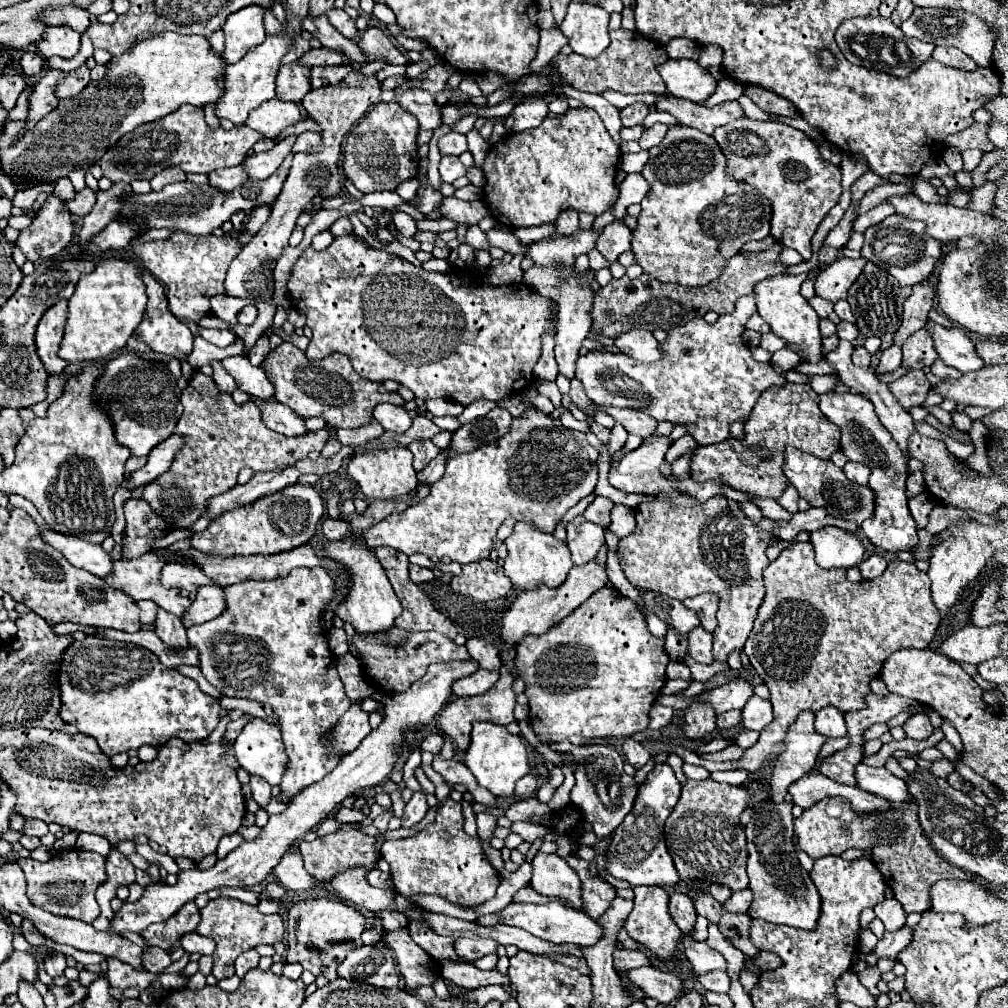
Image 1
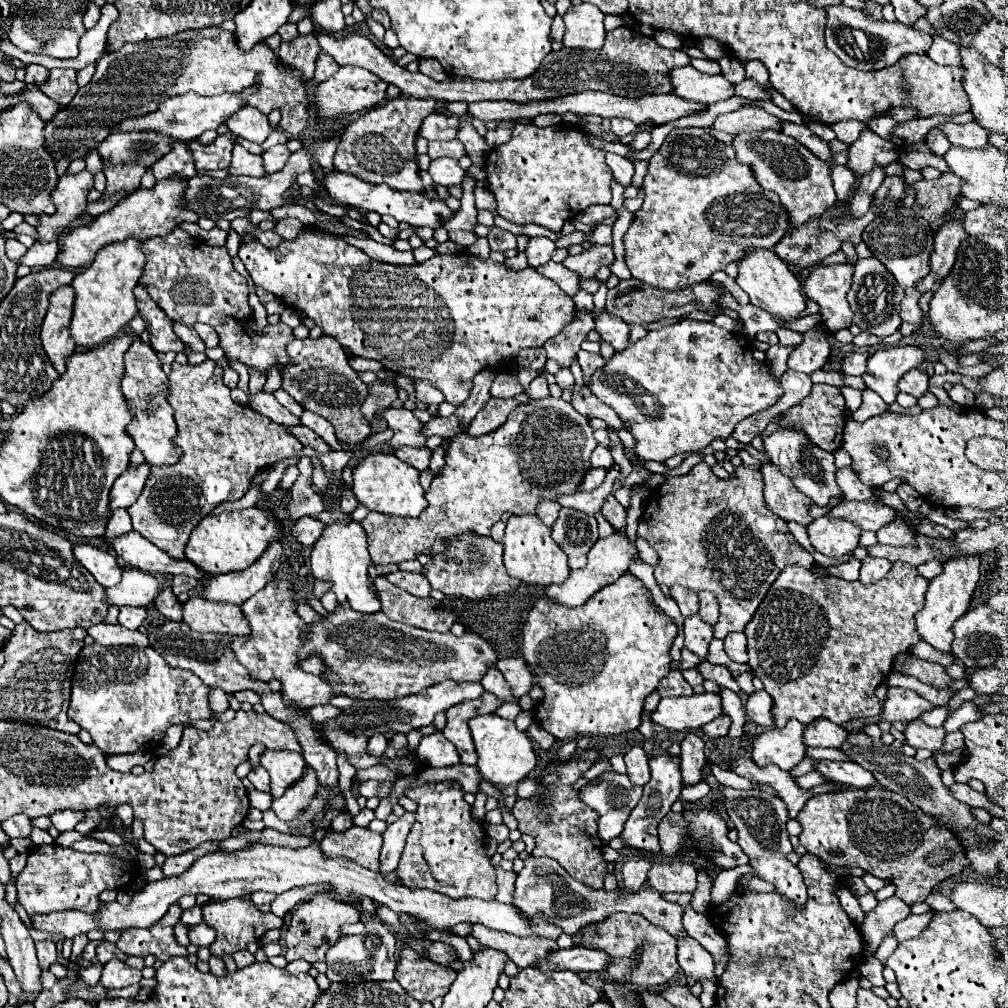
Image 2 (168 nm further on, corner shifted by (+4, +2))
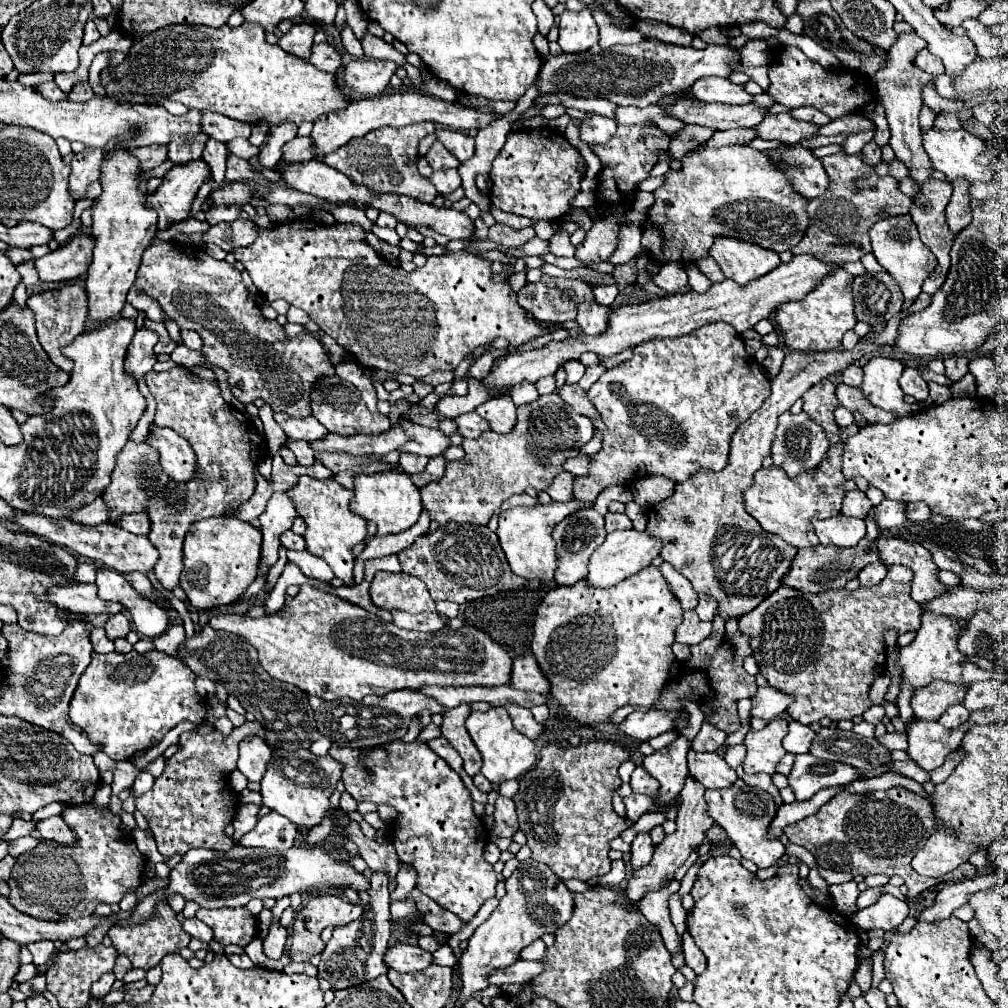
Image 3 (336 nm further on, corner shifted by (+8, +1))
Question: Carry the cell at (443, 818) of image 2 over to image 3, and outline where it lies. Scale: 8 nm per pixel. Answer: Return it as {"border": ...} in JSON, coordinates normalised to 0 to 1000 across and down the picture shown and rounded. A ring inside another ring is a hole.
{"border":[[[388,735],[366,747],[328,739],[326,749],[340,759],[342,785],[354,795],[382,797],[394,805],[388,816],[390,838],[400,856],[414,862],[414,882],[451,906],[457,914],[473,908],[479,894],[491,890],[493,868],[479,852],[483,822],[469,807],[469,793],[453,767],[420,735]]]}

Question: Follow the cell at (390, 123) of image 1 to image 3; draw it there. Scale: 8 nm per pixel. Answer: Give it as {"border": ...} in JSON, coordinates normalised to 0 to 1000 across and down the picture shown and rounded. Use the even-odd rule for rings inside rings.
{"border":[[[412,122],[398,128],[380,126],[364,132],[362,136],[350,138],[344,144],[336,146],[332,152],[320,156],[320,162],[342,172],[352,184],[362,184],[372,191],[392,191],[416,197],[420,201],[430,201],[434,195],[434,188],[426,182],[426,178],[418,176],[414,170],[414,152],[416,138],[432,130],[432,122]]]}

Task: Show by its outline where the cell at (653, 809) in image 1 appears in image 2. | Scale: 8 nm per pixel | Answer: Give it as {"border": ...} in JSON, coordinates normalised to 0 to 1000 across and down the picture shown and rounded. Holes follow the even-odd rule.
{"border":[[[650,750],[644,754],[646,762],[646,774],[638,780],[636,794],[632,802],[626,804],[626,810],[622,812],[618,819],[618,827],[614,829],[620,835],[620,841],[628,841],[634,845],[644,845],[646,849],[652,849],[654,843],[654,829],[652,829],[652,819],[658,813],[658,810],[666,804],[668,796],[674,792],[678,774],[676,774],[676,764],[674,764],[674,750]]]}

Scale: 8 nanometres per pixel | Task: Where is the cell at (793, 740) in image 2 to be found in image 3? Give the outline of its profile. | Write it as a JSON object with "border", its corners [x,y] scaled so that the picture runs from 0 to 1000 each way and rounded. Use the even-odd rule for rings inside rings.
{"border":[[[773,711],[761,717],[759,723],[749,725],[743,723],[737,739],[741,743],[741,751],[737,755],[737,765],[747,769],[747,767],[769,767],[769,761],[773,753],[779,749],[777,745],[777,731],[781,729],[781,719],[783,715]]]}

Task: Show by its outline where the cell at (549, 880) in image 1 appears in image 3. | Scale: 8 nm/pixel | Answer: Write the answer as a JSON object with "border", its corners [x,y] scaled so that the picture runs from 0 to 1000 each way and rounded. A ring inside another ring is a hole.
{"border":[[[523,852],[513,858],[509,868],[501,874],[503,886],[495,894],[495,900],[487,906],[487,910],[475,918],[465,932],[465,939],[457,949],[457,973],[459,983],[455,987],[453,997],[467,991],[471,983],[481,981],[483,969],[495,961],[511,955],[515,943],[527,934],[535,932],[541,926],[551,926],[553,920],[561,918],[568,906],[568,886],[557,876],[555,870],[543,858]]]}

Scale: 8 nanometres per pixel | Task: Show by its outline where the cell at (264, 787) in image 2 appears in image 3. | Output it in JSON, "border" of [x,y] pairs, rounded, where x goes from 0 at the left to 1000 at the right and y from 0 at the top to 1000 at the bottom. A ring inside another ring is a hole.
{"border":[[[243,731],[237,737],[235,763],[245,771],[245,775],[259,775],[267,753],[269,741],[259,731]]]}

